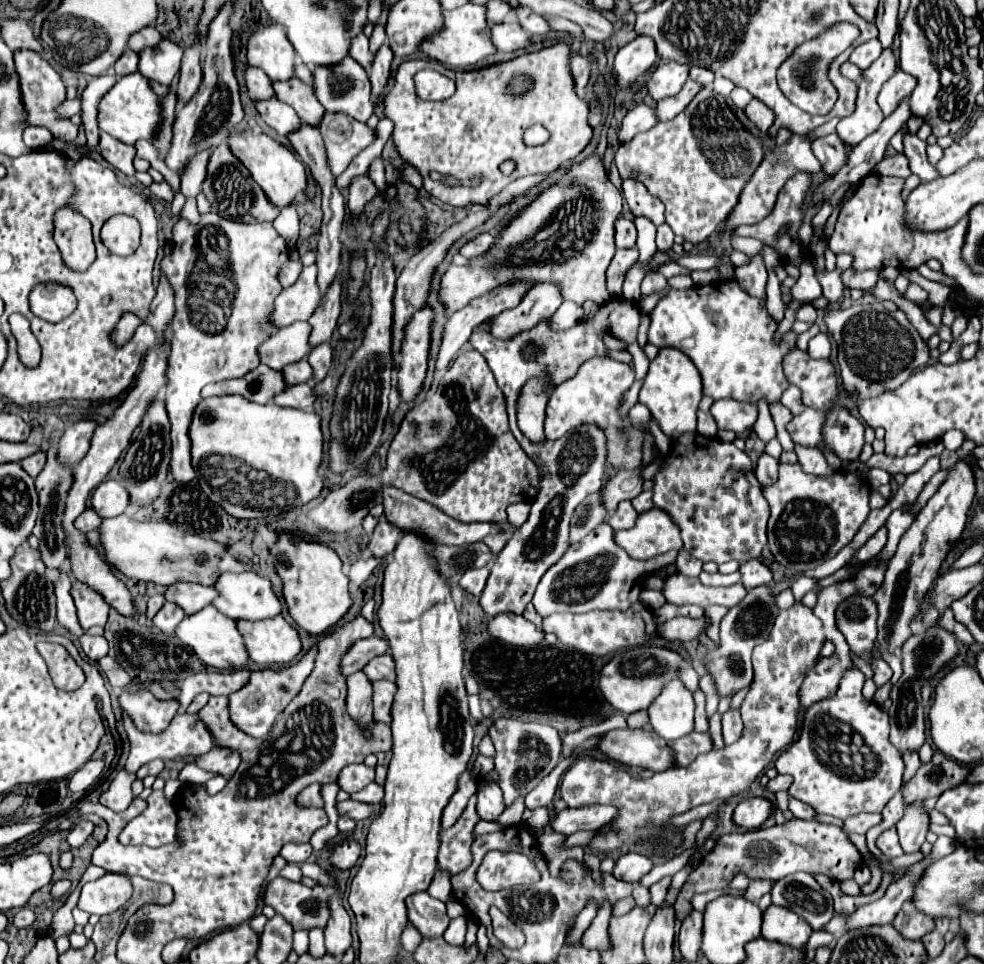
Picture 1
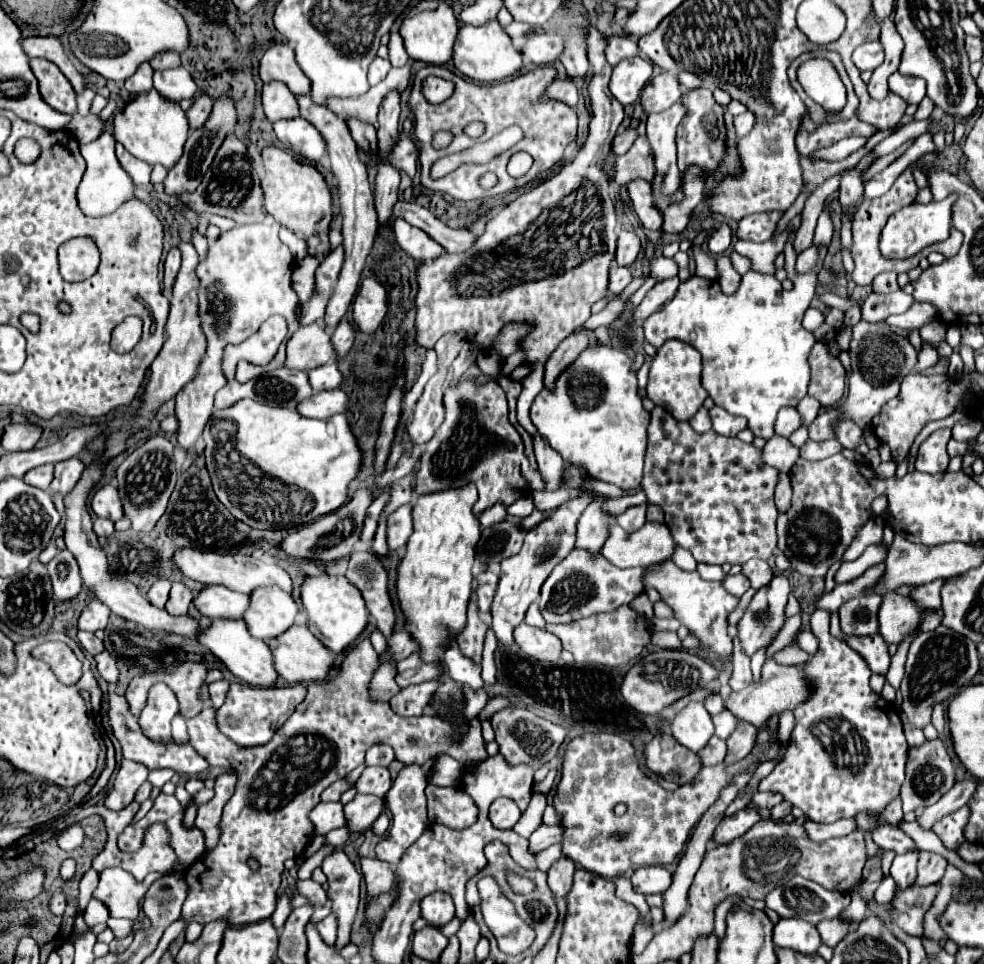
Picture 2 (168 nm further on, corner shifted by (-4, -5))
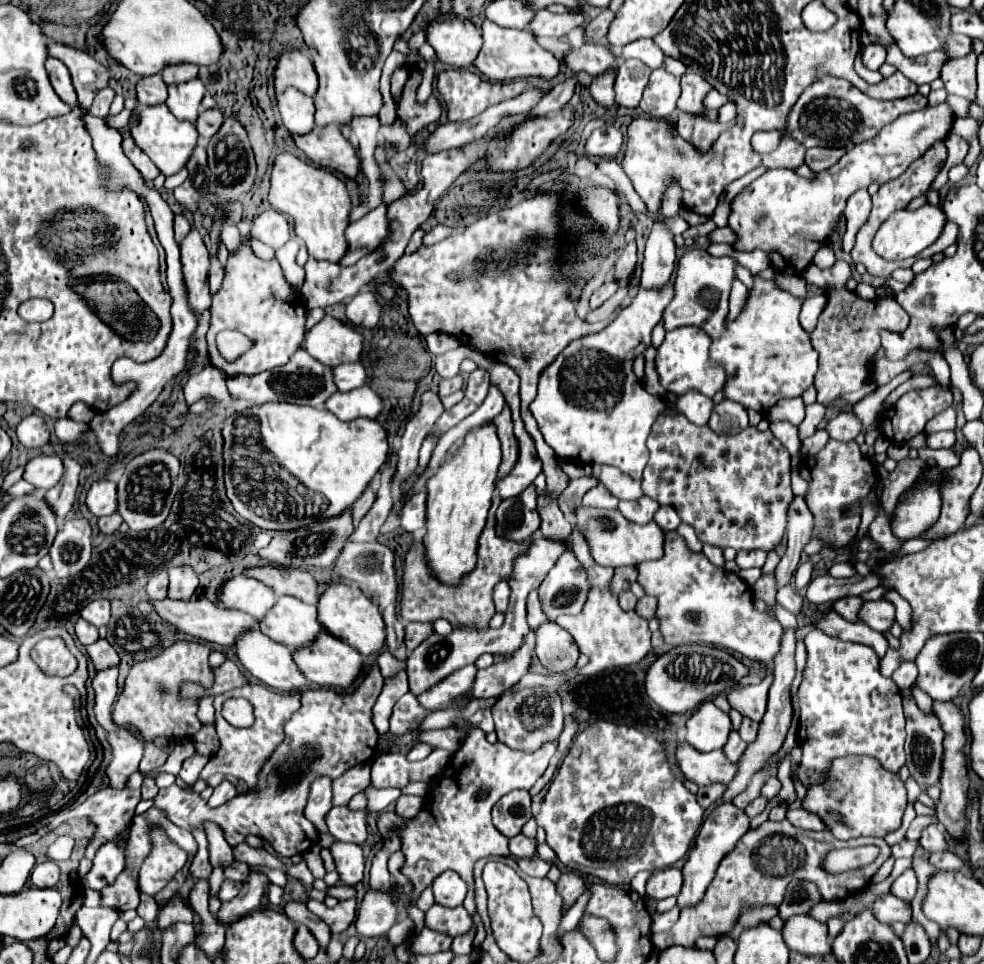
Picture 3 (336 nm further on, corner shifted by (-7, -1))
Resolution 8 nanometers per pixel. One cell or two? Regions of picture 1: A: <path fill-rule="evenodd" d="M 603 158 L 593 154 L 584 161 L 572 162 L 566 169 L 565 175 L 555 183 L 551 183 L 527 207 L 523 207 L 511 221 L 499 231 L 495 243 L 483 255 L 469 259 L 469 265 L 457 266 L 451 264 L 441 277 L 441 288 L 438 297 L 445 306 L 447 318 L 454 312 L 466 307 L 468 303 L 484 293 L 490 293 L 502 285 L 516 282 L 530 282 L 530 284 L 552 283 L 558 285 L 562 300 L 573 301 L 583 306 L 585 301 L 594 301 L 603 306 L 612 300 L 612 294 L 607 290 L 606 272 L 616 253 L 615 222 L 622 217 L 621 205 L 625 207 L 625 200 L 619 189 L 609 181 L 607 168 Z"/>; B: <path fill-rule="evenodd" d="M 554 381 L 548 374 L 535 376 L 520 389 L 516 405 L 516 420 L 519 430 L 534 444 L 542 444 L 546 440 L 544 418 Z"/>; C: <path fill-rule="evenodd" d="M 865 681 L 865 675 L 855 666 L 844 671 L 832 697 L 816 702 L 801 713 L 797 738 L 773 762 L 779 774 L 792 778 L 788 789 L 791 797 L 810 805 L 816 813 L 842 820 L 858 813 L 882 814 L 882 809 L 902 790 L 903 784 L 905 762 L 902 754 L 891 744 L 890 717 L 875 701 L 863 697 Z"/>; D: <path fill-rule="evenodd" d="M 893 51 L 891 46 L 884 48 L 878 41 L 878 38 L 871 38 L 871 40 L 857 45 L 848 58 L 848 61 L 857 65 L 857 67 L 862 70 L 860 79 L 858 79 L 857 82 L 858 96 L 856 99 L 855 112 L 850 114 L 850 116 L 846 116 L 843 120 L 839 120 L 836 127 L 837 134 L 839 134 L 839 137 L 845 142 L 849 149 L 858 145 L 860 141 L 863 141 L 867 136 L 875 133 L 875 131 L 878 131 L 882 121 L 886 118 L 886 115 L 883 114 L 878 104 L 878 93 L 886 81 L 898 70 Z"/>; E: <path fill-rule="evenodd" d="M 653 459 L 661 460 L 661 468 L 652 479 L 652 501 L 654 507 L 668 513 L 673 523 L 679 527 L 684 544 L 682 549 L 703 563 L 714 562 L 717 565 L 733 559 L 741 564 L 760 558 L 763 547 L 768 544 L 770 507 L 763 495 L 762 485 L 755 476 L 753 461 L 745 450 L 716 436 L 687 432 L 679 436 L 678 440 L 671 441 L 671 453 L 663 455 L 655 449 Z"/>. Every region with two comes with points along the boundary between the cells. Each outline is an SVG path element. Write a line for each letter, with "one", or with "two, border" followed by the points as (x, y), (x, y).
A: one
B: one
C: one
D: two, border (883, 47), (879, 56), (862, 70)
E: one

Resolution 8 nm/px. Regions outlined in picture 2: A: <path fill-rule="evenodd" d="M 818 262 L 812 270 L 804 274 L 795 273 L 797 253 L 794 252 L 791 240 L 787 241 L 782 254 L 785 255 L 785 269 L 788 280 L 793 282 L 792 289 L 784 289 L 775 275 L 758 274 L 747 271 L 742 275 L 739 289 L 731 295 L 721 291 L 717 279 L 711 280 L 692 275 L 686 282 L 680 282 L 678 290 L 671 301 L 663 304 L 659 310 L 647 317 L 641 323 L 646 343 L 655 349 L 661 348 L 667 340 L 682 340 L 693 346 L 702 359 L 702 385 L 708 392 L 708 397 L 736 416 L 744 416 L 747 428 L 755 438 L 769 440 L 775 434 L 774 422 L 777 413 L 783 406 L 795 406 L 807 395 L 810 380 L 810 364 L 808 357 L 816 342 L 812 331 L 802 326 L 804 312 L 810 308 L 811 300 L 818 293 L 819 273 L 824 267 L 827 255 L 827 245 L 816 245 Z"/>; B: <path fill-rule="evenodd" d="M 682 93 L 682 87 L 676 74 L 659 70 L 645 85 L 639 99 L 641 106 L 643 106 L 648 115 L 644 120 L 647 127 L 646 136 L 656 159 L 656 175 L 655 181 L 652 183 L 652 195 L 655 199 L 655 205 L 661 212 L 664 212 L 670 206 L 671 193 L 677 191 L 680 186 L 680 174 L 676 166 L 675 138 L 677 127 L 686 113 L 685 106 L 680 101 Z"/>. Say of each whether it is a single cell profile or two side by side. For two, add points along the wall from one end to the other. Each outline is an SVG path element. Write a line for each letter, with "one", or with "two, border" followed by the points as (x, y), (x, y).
A: one
B: two, border (680, 101), (676, 101), (662, 111), (647, 114)

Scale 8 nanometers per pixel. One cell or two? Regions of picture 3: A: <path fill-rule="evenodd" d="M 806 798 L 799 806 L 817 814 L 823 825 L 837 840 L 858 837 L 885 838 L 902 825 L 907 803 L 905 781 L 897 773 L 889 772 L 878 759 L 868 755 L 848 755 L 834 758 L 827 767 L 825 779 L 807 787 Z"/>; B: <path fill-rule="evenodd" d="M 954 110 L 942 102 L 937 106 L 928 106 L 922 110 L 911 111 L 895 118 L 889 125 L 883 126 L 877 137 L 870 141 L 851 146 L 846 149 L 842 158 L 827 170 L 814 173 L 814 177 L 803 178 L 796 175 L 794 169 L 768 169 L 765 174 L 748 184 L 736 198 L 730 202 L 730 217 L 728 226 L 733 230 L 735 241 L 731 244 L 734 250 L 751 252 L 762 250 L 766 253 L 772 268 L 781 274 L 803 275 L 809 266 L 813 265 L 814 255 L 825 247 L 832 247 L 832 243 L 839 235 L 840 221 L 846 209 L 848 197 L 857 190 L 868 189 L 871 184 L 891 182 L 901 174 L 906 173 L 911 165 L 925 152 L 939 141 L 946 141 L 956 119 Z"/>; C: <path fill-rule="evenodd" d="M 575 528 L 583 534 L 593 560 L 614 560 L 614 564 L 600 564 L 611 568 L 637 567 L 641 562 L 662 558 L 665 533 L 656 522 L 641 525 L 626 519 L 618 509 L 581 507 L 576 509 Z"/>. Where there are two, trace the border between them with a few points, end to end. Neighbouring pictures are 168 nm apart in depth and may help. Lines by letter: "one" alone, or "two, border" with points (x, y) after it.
A: one
B: one
C: one

